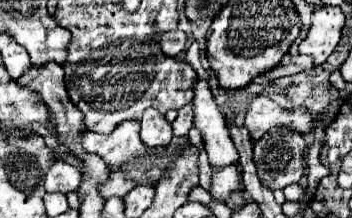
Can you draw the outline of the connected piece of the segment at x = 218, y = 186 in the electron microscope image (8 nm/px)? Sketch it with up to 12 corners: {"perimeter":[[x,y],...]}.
{"perimeter":[[235,166],[215,170],[211,196],[225,200],[239,190]]}

